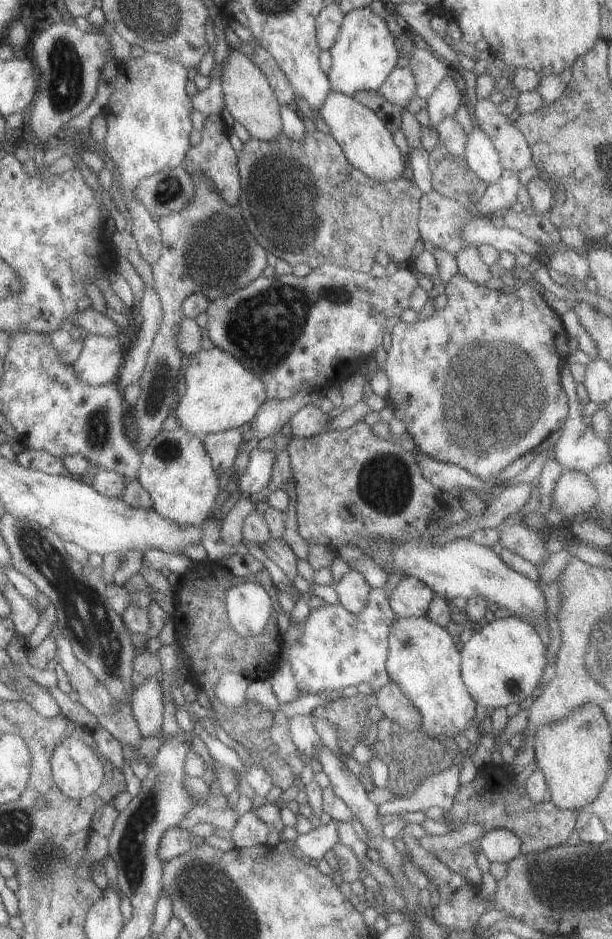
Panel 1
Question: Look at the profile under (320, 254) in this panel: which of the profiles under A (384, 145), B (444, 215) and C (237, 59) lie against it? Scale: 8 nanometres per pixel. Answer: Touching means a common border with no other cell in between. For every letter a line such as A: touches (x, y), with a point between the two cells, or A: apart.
A: touches (358, 169)
B: touches (417, 217)
C: touches (264, 140)

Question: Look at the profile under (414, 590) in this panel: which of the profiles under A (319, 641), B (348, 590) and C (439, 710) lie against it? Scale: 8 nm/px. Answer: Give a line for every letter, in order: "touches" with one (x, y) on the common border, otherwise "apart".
A: touches (389, 607)
B: apart
C: touches (409, 616)

